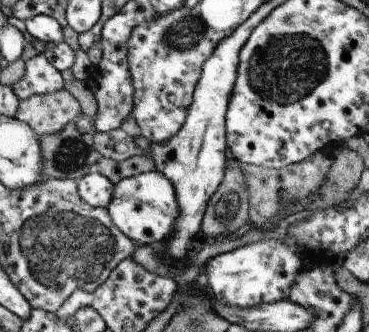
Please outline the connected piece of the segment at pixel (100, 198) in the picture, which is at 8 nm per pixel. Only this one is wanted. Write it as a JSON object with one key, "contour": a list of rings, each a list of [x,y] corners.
{"contour":[[[97,170],[77,181],[80,198],[91,207],[107,208],[113,195],[113,184]]]}

